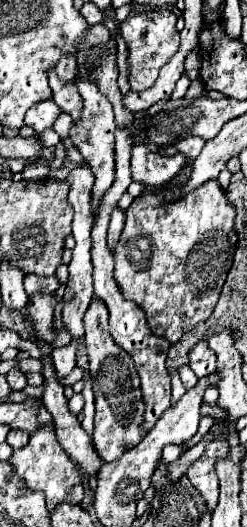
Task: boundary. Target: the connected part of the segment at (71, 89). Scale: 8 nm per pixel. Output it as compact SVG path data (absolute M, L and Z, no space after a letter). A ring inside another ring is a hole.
M50 68L48 72L48 80L50 80L50 88L52 88L52 100L64 110L68 112L72 118L80 116L82 112L82 96L78 94L76 82L64 82L56 76L54 68Z

